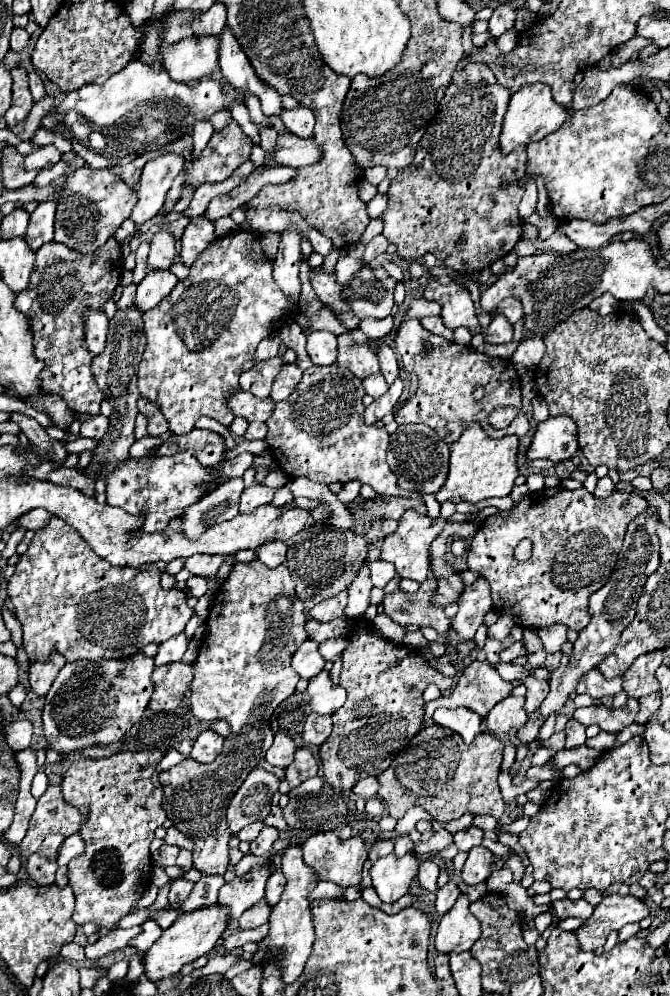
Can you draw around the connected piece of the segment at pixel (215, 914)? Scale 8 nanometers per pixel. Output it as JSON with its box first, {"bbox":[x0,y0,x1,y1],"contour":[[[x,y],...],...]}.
{"bbox":[141,906,227,980],"contour":[[[213,906],[213,908],[201,908],[195,912],[187,912],[181,918],[177,918],[167,930],[163,930],[161,938],[147,950],[141,954],[143,960],[143,976],[147,980],[163,980],[163,978],[171,978],[173,974],[177,974],[181,970],[183,964],[193,962],[195,958],[207,954],[217,940],[221,938],[223,930],[227,928],[227,910]]]}

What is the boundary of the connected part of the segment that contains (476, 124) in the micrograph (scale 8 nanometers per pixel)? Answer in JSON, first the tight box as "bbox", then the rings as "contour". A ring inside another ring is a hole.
{"bbox":[383,62,527,274],"contour":[[[467,62],[463,70],[457,70],[451,76],[445,98],[439,102],[437,116],[433,124],[429,124],[421,142],[417,144],[417,152],[413,164],[401,170],[389,186],[389,204],[383,212],[385,230],[389,242],[397,244],[399,258],[417,260],[425,252],[441,258],[446,266],[459,274],[479,272],[491,266],[495,260],[501,260],[511,252],[521,238],[523,220],[519,218],[517,206],[523,198],[525,188],[521,186],[521,178],[527,168],[527,152],[525,146],[515,148],[511,154],[503,154],[499,146],[499,134],[503,128],[503,116],[507,112],[509,94],[501,88],[489,88],[497,80],[489,66],[479,62]],[[457,238],[467,238],[463,250],[455,250],[453,244]]]}

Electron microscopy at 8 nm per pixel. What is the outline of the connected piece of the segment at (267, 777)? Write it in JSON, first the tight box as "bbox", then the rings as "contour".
{"bbox":[227,768,279,836],"contour":[[[255,768],[247,776],[227,808],[227,826],[231,836],[237,836],[237,832],[247,824],[265,820],[271,810],[271,796],[277,788],[279,778],[263,768]]]}

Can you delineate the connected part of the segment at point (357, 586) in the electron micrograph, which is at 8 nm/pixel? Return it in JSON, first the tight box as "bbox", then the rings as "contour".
{"bbox":[345,562,373,618],"contour":[[[363,562],[363,566],[359,568],[355,580],[349,586],[349,602],[347,602],[347,608],[345,608],[345,614],[349,618],[359,618],[369,608],[369,590],[373,588],[373,584],[371,584],[367,566],[369,564]]]}

